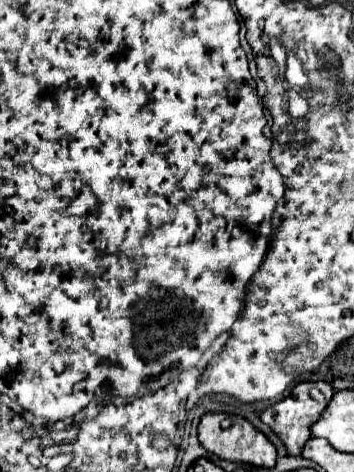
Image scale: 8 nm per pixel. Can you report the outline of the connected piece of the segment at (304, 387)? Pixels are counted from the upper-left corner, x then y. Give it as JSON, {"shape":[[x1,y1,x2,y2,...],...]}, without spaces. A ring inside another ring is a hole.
{"shape":[[301,382,293,388,293,392,287,398,263,410,261,420,273,428,273,432,283,440,291,456,299,456,305,442,311,438,311,426,317,422,319,414,327,408,331,398,333,398,333,386,329,382]]}

